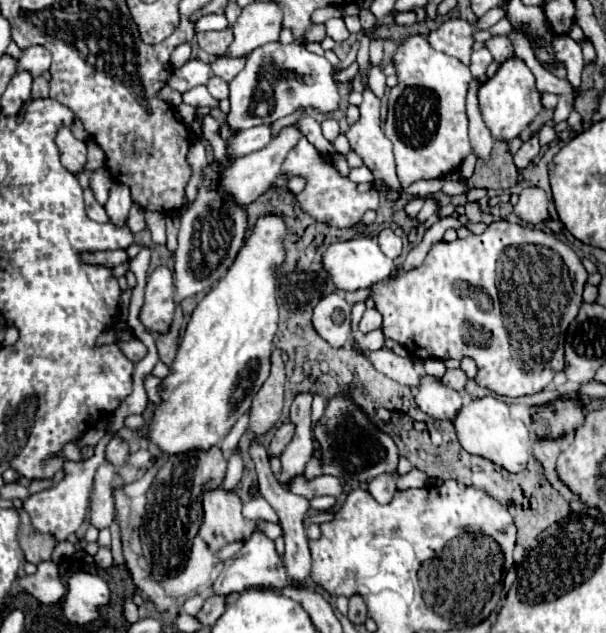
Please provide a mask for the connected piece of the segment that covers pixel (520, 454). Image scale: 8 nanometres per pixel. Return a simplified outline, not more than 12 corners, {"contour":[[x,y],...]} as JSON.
{"contour":[[494,397],[464,405],[454,427],[468,453],[510,473],[532,457],[530,429]]}

